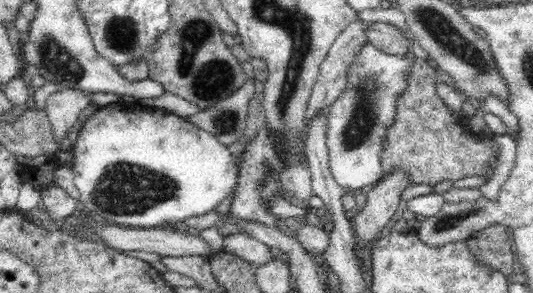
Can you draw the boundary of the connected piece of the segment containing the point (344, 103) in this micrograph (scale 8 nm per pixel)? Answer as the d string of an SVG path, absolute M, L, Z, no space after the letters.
M368 42L361 49L361 53L356 55L353 62L349 64L345 86L342 88L341 95L329 106L325 128L330 173L345 193L366 190L373 186L382 175L383 166L380 165L380 154L383 146L387 144L387 131L395 121L396 98L407 89L414 58L415 56L410 52L404 55L386 54Z

